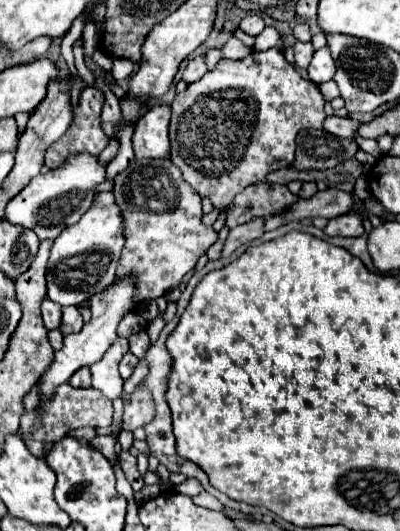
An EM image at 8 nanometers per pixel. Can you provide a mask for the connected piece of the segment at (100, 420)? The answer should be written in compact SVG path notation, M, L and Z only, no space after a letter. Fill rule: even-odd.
M65 383L65 385L57 387L53 399L49 403L45 403L43 411L37 413L37 417L35 417L35 411L23 413L23 417L21 417L21 437L27 445L27 449L35 457L45 459L47 457L45 447L61 441L67 435L67 431L79 429L79 427L93 427L93 429L109 427L111 425L111 415L113 415L111 401L105 399L105 395L101 391L97 391L93 387L75 389L69 383Z

